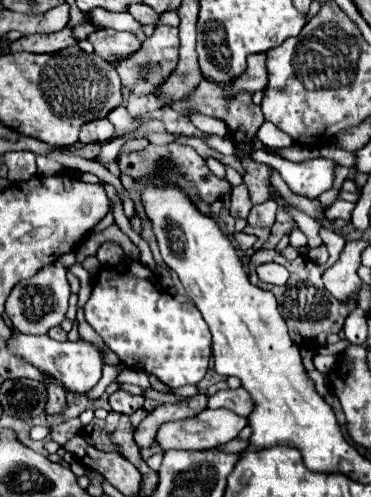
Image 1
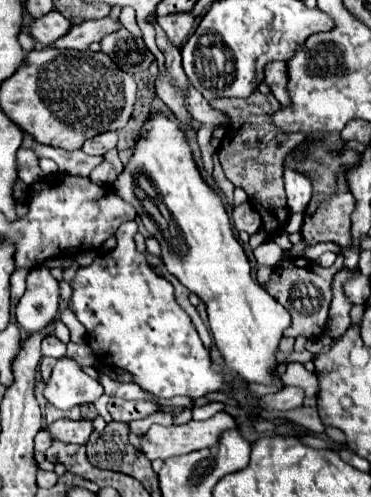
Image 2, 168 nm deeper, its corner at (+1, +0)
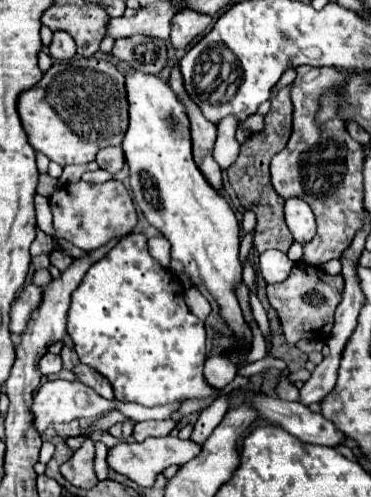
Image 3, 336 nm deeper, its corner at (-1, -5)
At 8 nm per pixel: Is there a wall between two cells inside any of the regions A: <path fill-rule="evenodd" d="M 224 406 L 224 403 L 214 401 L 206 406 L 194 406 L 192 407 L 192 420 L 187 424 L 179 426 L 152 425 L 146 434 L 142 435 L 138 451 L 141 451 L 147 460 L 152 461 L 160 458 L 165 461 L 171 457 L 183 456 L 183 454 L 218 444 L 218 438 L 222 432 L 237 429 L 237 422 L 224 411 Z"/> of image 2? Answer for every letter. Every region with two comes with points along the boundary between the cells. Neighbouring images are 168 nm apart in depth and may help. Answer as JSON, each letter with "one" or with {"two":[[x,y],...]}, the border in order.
{"A":{"two":[[223,411],[217,411],[203,420],[192,420]]}}

